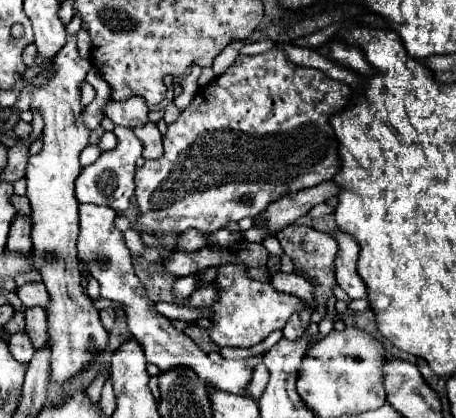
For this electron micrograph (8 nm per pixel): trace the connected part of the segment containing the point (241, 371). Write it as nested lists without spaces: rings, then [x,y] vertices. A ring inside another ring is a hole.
[[[80,205],[78,259],[86,265],[88,275],[92,275],[100,283],[100,295],[104,299],[118,301],[124,305],[128,327],[134,339],[138,339],[138,343],[142,345],[146,361],[160,367],[160,371],[170,371],[176,367],[192,369],[200,381],[208,383],[214,389],[234,393],[240,397],[250,397],[246,389],[250,385],[254,365],[246,361],[228,361],[228,359],[222,359],[218,363],[210,361],[210,357],[204,351],[200,351],[188,335],[184,335],[182,331],[176,331],[166,317],[156,313],[154,303],[148,299],[140,279],[134,273],[132,261],[130,261],[130,249],[124,243],[122,231],[116,229],[114,217],[116,217],[116,211],[106,205]]]

